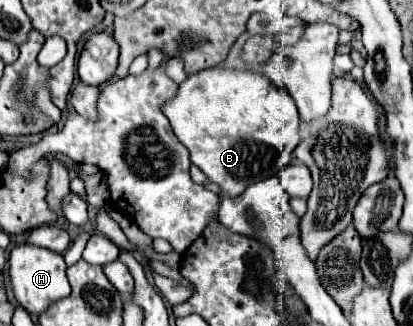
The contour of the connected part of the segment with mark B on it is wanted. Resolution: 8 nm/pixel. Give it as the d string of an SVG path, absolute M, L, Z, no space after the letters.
M219 64L219 66L215 66L215 68L207 68L207 70L189 74L187 80L179 84L177 94L163 104L163 114L169 118L171 128L173 128L175 136L179 138L179 142L191 152L191 162L193 162L197 168L201 168L203 174L205 174L211 182L219 184L225 196L239 196L249 184L259 182L259 180L265 180L265 178L277 174L281 168L285 168L285 166L291 162L291 152L293 152L295 146L299 144L299 114L297 114L297 106L293 104L293 98L291 98L285 90L273 88L273 84L269 84L269 78L265 78L263 74L253 72L253 70L231 70L231 68L225 68L225 66Z

